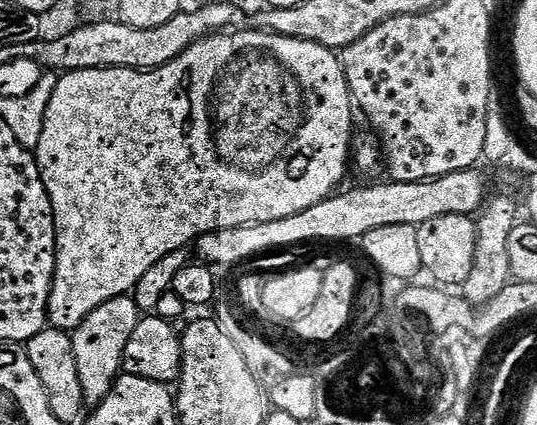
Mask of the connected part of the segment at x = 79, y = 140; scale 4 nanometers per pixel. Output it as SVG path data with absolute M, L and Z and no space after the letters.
M235 28L235 29L232 29L232 30L231 30L231 31L230 31L230 32L220 32L220 33L218 33L218 34L208 34L208 35L207 35L207 37L205 37L205 38L202 38L202 39L201 39L201 40L200 40L200 41L199 41L199 42L195 42L195 43L193 43L193 45L191 45L191 47L189 47L189 49L187 49L187 51L185 51L185 52L184 52L184 53L183 53L183 54L182 54L182 55L181 55L181 56L177 56L177 57L176 57L176 58L175 58L175 59L173 59L173 60L172 60L172 61L171 61L171 62L170 62L170 63L169 63L169 64L165 64L165 65L164 65L164 66L162 66L162 67L161 67L161 68L157 68L157 69L156 69L156 70L126 70L126 69L125 69L125 68L109 68L109 69L108 69L108 70L73 70L73 71L70 71L70 72L67 72L67 73L64 73L64 74L63 74L63 75L62 75L62 77L60 77L60 78L59 78L59 79L58 79L58 81L56 81L56 84L55 84L55 91L53 91L53 92L52 92L52 94L51 94L51 100L50 100L50 102L49 102L49 108L48 108L48 109L47 109L47 112L46 112L46 114L45 114L45 124L44 124L44 125L43 125L43 128L42 128L42 130L41 130L41 140L40 140L40 141L39 141L39 143L38 143L38 144L36 144L36 146L34 146L34 148L33 148L33 153L34 153L34 155L35 155L35 161L36 161L36 162L38 162L38 164L39 164L39 168L40 168L40 170L42 170L42 172L43 172L43 183L44 183L44 184L45 184L45 188L46 188L46 189L47 189L47 191L48 191L48 192L49 192L49 196L50 196L50 197L51 197L51 207L52 207L52 208L53 208L53 216L54 216L54 217L55 217L55 279L54 279L54 280L53 280L53 284L52 284L52 285L51 285L51 295L50 295L50 296L49 296L49 304L48 304L48 305L47 305L47 317L48 317L48 319L49 319L49 322L50 322L50 325L51 325L51 326L52 326L52 327L55 327L55 328L56 328L56 329L58 329L58 330L63 330L63 331L66 331L66 332L73 332L73 331L74 331L74 330L75 330L75 329L76 329L76 328L78 328L78 327L79 327L79 325L81 325L81 323L83 323L83 321L84 321L84 320L86 320L86 318L88 318L88 317L89 317L89 315L90 315L90 314L92 314L92 313L93 313L93 312L94 312L94 310L96 310L96 309L97 309L97 308L101 308L101 304L105 304L105 303L106 303L106 302L108 302L108 301L109 301L109 300L113 300L113 299L114 299L114 298L122 298L122 297L124 297L124 296L127 296L127 295L130 295L130 294L131 294L131 293L132 293L132 291L131 291L131 289L133 289L133 288L134 288L134 286L135 286L135 285L137 285L137 284L138 284L138 282L139 282L139 281L141 281L141 280L142 280L142 278L143 278L143 277L145 277L145 276L146 276L146 274L147 274L147 273L149 273L149 272L150 272L150 270L151 270L151 269L153 269L153 268L154 268L154 266L155 266L155 265L157 265L157 264L158 264L158 262L159 262L159 261L161 261L161 260L162 260L162 258L167 258L167 259L170 259L170 258L171 258L171 257L172 257L172 255L174 255L174 253L175 253L175 251L176 251L176 250L181 250L181 249L184 249L184 248L187 248L187 247L190 247L190 246L191 246L191 245L192 245L192 243L194 243L194 242L195 242L195 241L196 241L196 240L198 240L198 239L199 239L199 238L200 238L200 237L201 237L201 236L205 236L205 235L206 235L206 234L215 234L215 233L216 233L216 232L218 232L218 231L219 231L219 230L228 230L228 229L229 229L229 228L237 228L237 227L238 227L238 226L256 226L256 225L257 225L257 224L269 224L269 223L270 223L270 222L272 222L272 221L273 221L273 220L285 220L285 219L286 219L286 218L288 218L288 217L289 217L289 216L297 216L297 212L305 212L305 208L313 208L313 204L317 204L317 203L318 203L318 202L324 202L324 200L326 200L326 198L329 198L329 197L331 197L331 195L332 195L332 194L334 194L334 193L336 193L336 191L338 191L338 190L339 190L339 189L340 189L340 187L342 187L342 186L343 186L343 185L344 185L344 183L343 183L343 184L342 184L342 182L343 182L343 177L345 177L345 176L346 176L346 174L347 174L347 157L349 157L349 156L350 156L350 154L351 154L351 157L352 157L352 154L353 154L353 146L352 146L352 150L351 150L351 110L352 110L352 111L353 111L353 99L352 99L352 97L351 97L351 89L349 89L349 88L348 88L348 86L347 86L347 77L346 77L346 76L345 76L345 72L344 72L344 71L343 71L343 63L342 63L342 61L341 61L341 58L340 58L340 55L339 55L339 54L338 54L338 53L336 53L336 51L334 51L334 50L331 50L331 49L330 49L330 48L328 48L328 47L327 47L327 46L322 46L322 45L321 45L321 44L317 44L317 43L316 43L316 42L310 42L310 41L309 41L309 40L297 40L297 39L296 39L296 38L290 38L290 37L289 37L289 36L281 36L281 35L280 35L280 34L273 34L273 33L271 33L271 31L270 31L270 30L261 30L261 29L258 29L258 28Z

